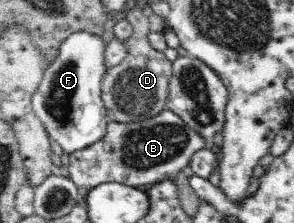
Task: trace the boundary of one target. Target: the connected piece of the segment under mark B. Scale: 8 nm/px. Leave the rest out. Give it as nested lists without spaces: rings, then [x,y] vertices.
[[[167,109],[139,122],[110,120],[106,129],[106,134],[95,144],[69,154],[69,177],[78,187],[91,189],[99,184],[115,182],[145,188],[163,178],[175,178],[189,165],[196,151],[209,147],[207,141],[191,130],[176,113]]]

